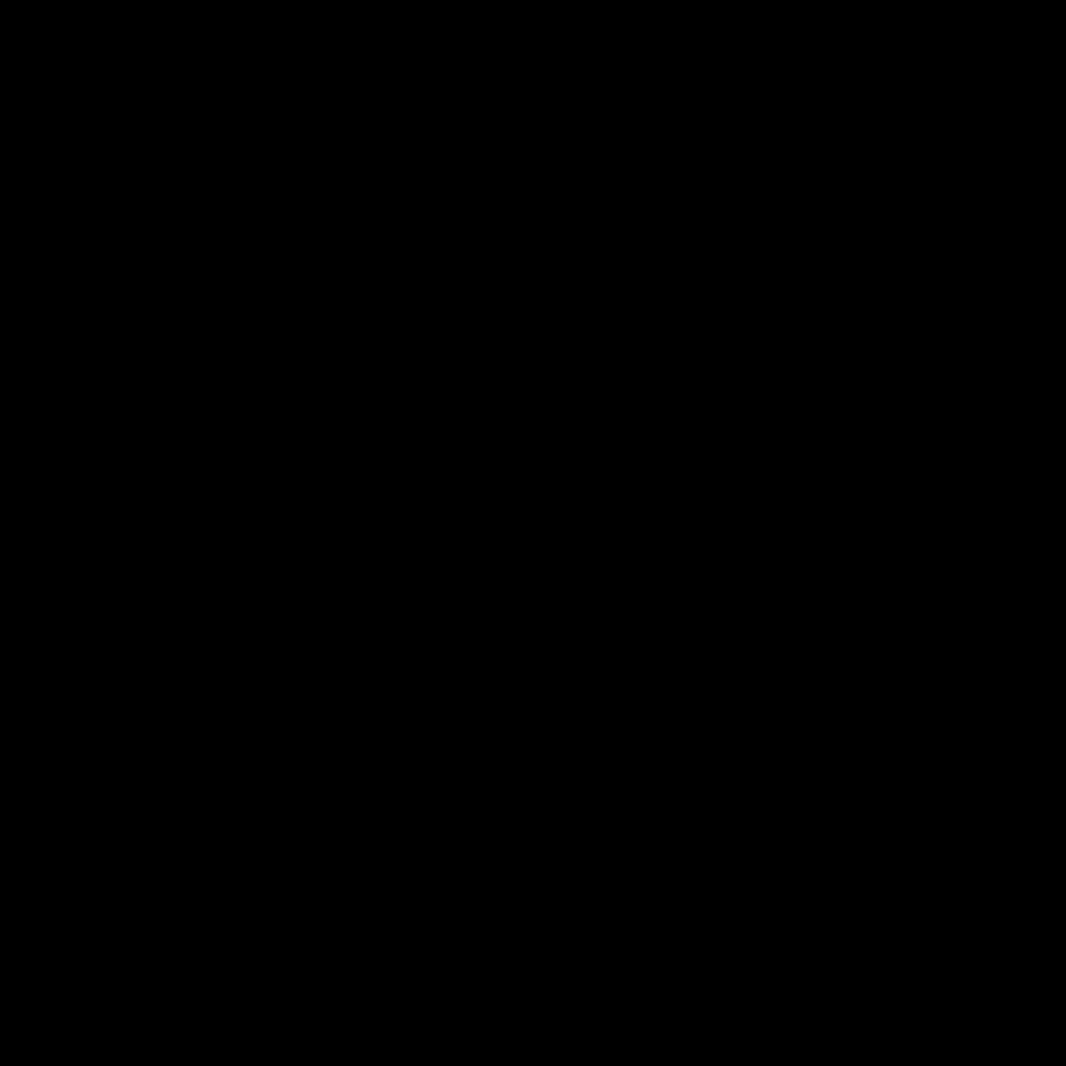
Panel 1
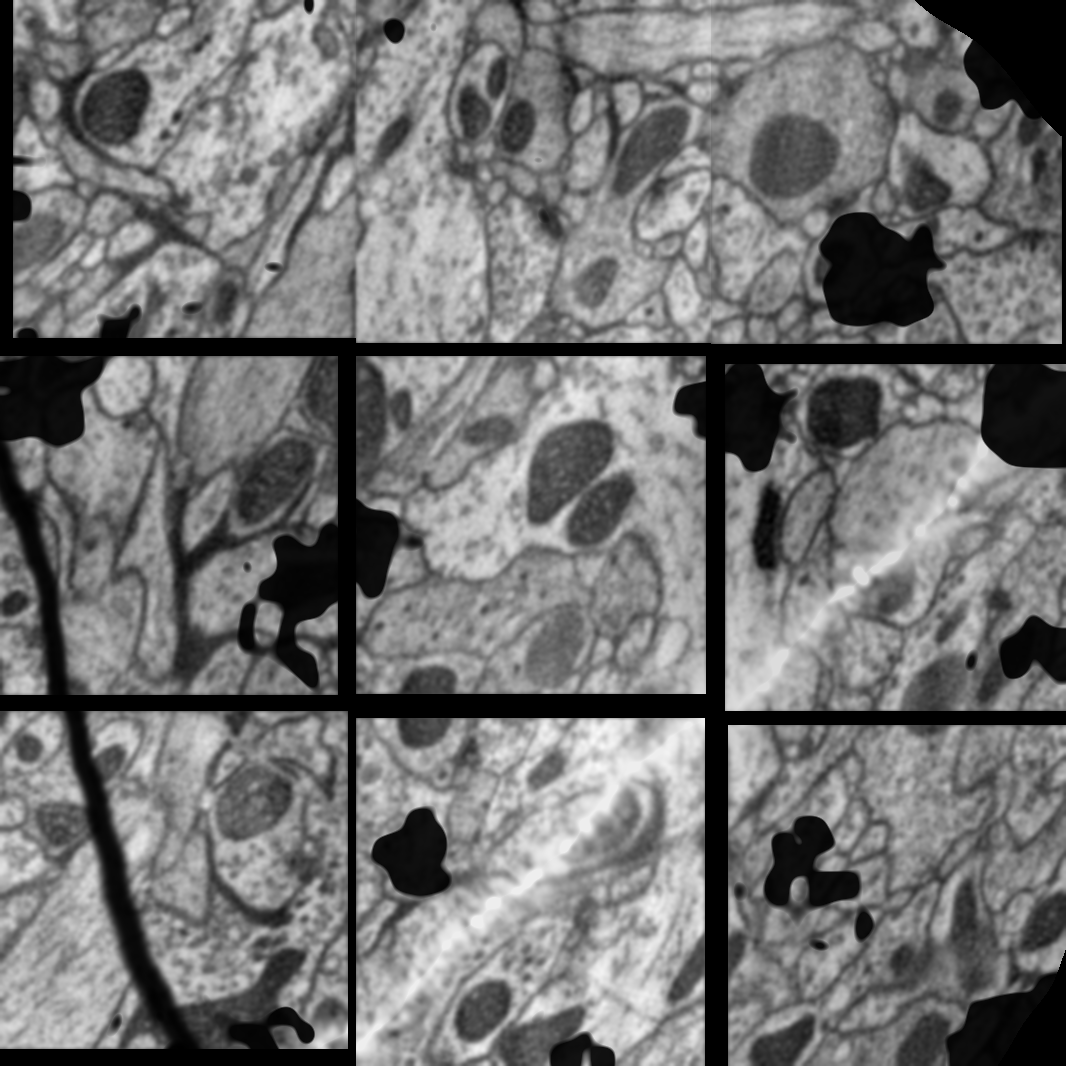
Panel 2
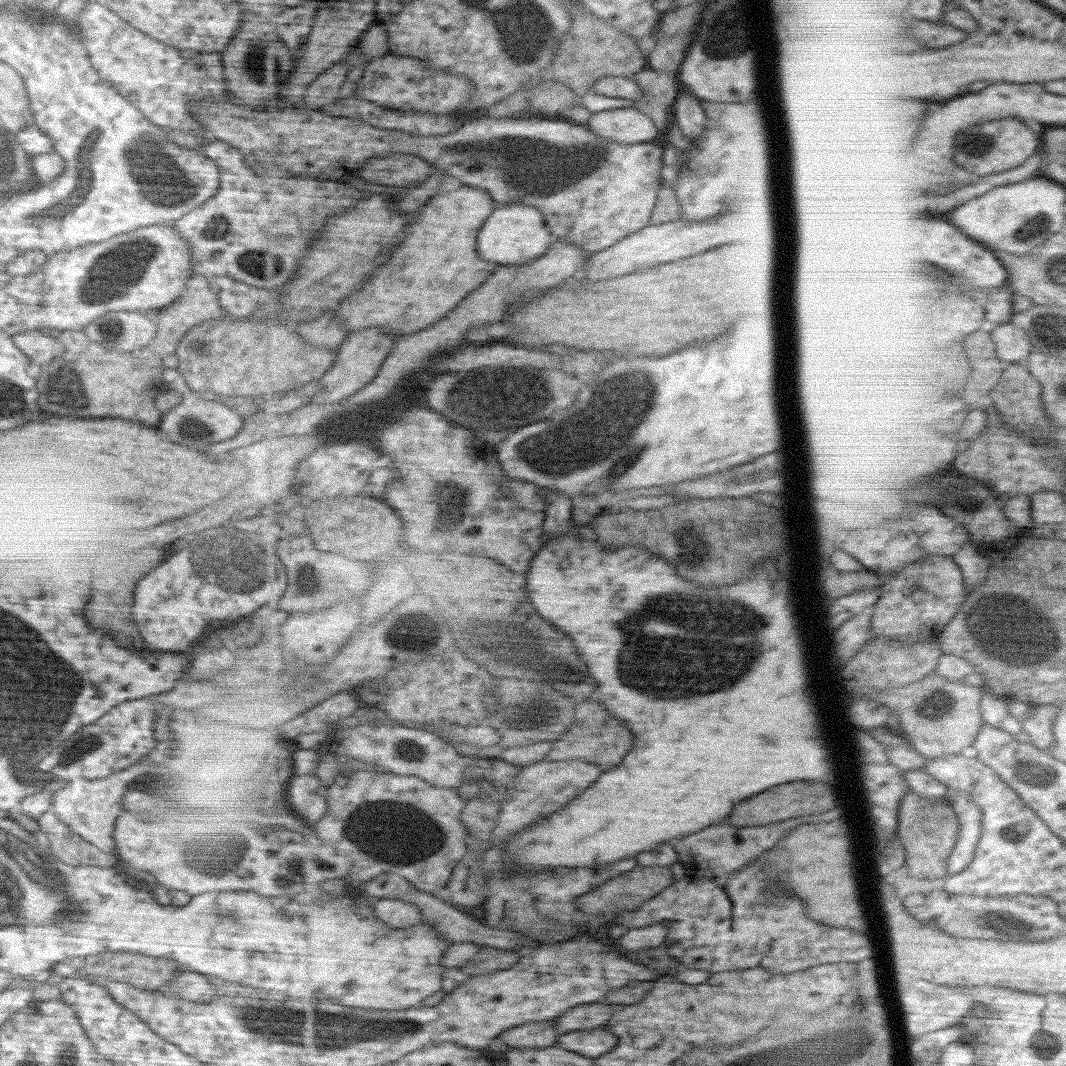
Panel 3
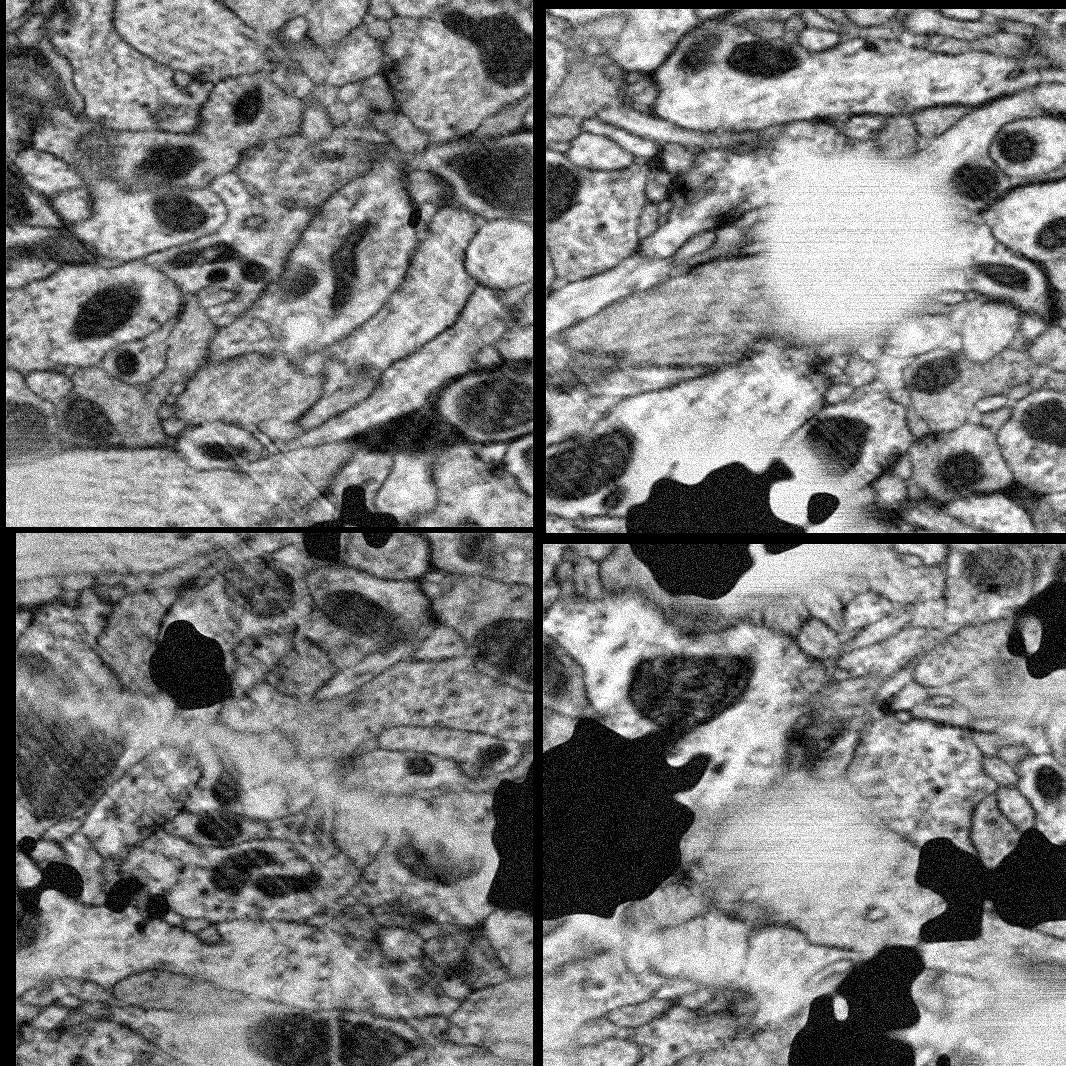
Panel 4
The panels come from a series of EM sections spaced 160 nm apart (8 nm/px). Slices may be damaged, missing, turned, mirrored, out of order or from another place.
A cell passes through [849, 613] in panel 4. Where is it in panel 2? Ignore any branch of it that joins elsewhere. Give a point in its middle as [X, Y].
[690, 309]

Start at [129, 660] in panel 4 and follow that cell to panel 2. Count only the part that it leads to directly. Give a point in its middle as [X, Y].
[184, 887]

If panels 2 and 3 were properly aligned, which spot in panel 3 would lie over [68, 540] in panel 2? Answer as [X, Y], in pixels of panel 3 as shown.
[353, 271]

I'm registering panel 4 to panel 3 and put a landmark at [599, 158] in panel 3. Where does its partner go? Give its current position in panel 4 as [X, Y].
[587, 178]

